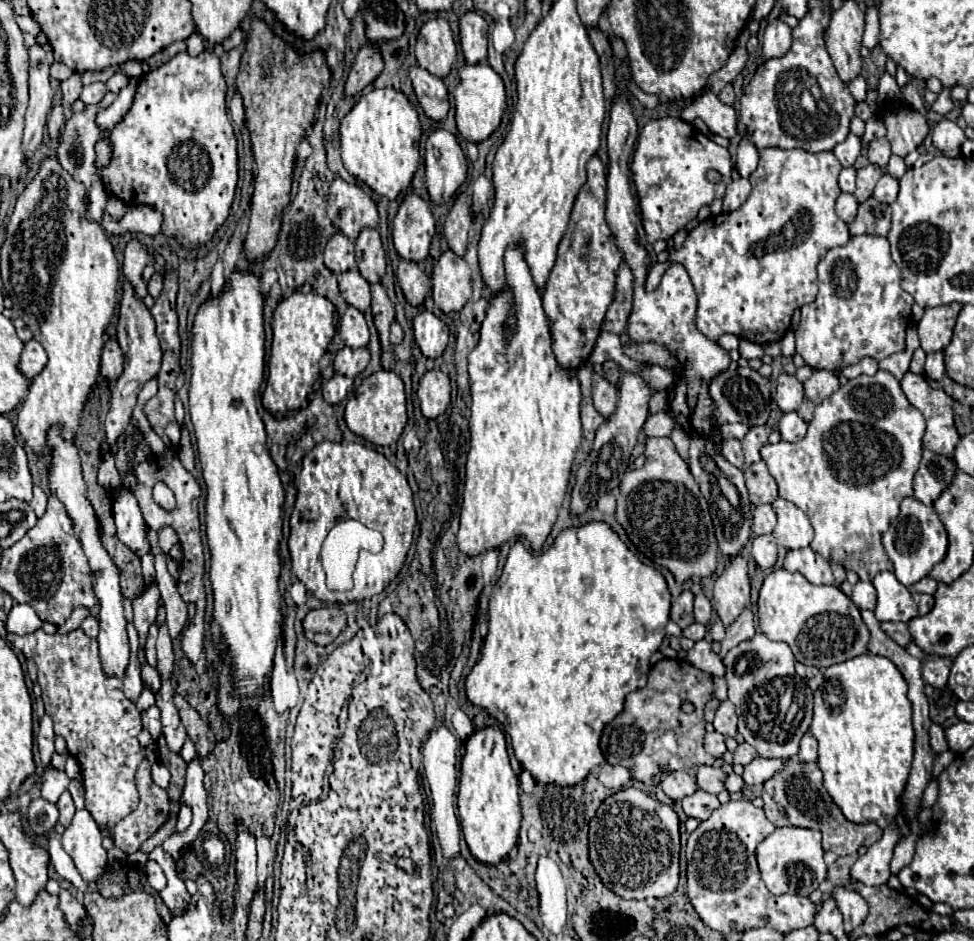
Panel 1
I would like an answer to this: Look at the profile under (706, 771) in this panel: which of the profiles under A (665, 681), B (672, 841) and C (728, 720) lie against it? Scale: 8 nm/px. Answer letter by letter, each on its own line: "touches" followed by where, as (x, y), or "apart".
A: touches (700, 766)
B: apart
C: apart

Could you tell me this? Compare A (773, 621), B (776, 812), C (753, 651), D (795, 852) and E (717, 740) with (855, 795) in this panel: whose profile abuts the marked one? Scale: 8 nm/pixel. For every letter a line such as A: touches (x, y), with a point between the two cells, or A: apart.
A: touches (845, 660)
B: touches (839, 807)
C: touches (812, 711)
D: apart
E: apart

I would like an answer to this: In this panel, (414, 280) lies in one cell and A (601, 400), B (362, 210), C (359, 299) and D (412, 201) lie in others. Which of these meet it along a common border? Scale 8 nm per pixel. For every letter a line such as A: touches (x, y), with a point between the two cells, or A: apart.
A: apart
B: apart
C: apart
D: touches (411, 260)

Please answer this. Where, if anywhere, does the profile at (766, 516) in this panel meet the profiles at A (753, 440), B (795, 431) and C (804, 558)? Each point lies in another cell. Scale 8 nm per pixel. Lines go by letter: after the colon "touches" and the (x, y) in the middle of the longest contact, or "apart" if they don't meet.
A: apart
B: apart
C: apart

